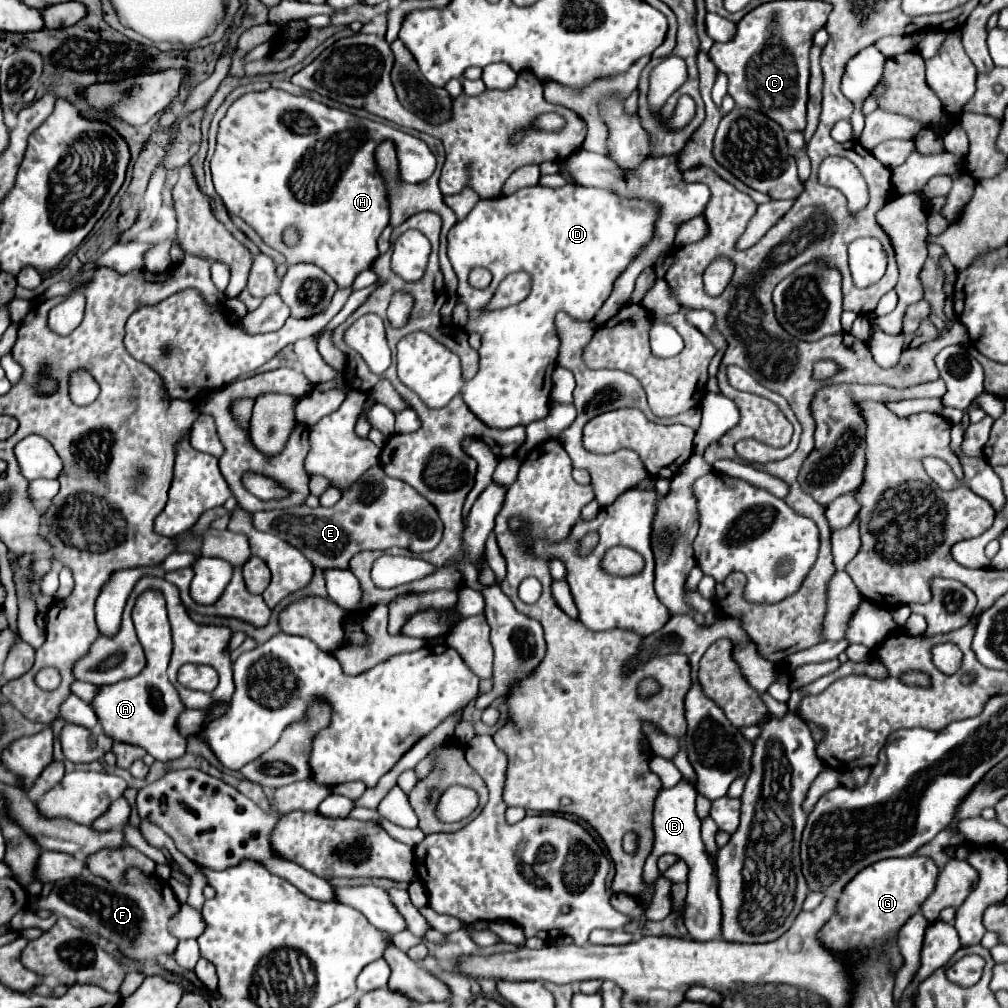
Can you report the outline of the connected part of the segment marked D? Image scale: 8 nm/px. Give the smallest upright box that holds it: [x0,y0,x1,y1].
[448,184,656,430]

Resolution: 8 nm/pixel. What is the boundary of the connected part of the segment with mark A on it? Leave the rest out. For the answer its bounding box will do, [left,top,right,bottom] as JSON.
[90,592,186,762]

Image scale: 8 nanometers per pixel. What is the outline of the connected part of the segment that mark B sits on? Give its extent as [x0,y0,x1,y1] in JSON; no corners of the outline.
[643,778,720,940]

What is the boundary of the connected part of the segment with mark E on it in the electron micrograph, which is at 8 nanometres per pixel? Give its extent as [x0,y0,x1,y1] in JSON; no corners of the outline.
[254,466,442,568]

